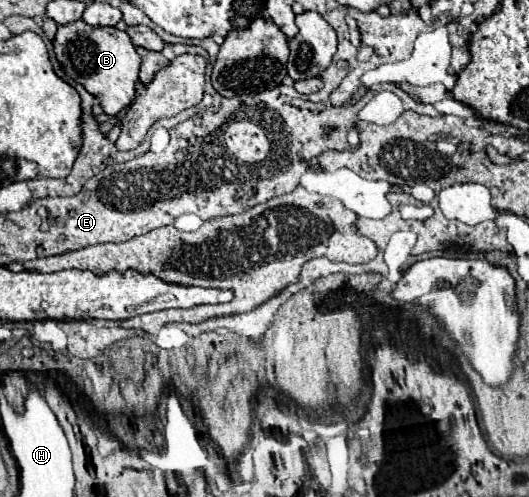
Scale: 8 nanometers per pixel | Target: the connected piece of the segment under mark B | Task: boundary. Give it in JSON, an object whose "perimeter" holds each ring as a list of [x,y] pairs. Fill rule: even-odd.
{"perimeter":[[[83,20],[75,24],[65,24],[57,30],[55,36],[55,58],[61,64],[61,70],[81,84],[89,94],[97,96],[101,108],[107,116],[117,116],[123,108],[127,108],[135,98],[135,82],[139,80],[141,56],[135,52],[131,38],[117,28],[87,28]],[[79,38],[87,38],[91,42],[75,42]]]}

